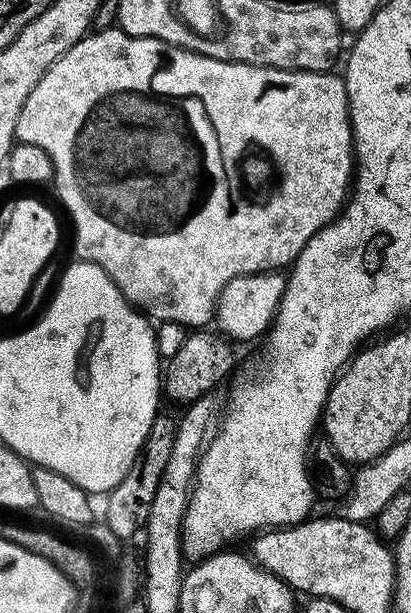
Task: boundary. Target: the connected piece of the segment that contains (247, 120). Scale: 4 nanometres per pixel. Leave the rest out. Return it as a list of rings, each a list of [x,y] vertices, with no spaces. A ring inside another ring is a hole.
[[[96,29],[84,36],[67,51],[62,58],[54,61],[52,68],[45,73],[42,81],[34,85],[30,97],[22,105],[22,113],[18,113],[18,125],[16,137],[21,143],[38,145],[38,149],[46,149],[46,153],[52,162],[52,174],[54,176],[54,188],[60,194],[66,210],[72,214],[72,227],[76,230],[76,251],[81,260],[86,263],[98,265],[118,285],[129,303],[139,309],[143,314],[156,321],[166,323],[180,323],[185,329],[200,329],[211,324],[216,309],[216,299],[220,296],[220,290],[236,275],[256,275],[259,271],[275,271],[287,268],[296,262],[296,258],[302,253],[302,249],[327,223],[331,223],[341,211],[344,210],[346,200],[350,195],[350,188],[354,182],[354,152],[352,149],[352,122],[348,116],[348,94],[343,78],[339,74],[327,71],[283,71],[273,67],[259,67],[258,65],[246,65],[245,63],[227,63],[218,61],[214,57],[199,55],[193,51],[187,51],[181,47],[172,47],[157,39],[146,37],[134,37],[119,29]]]

